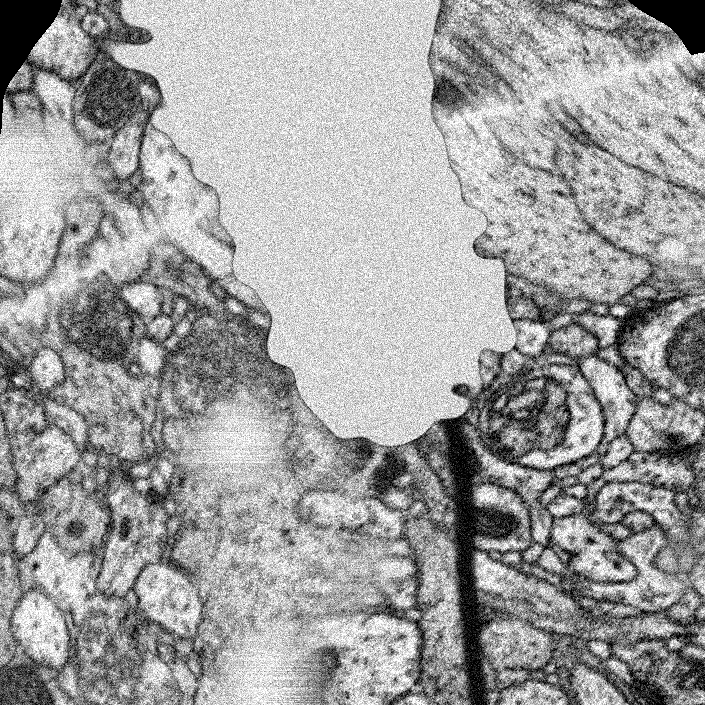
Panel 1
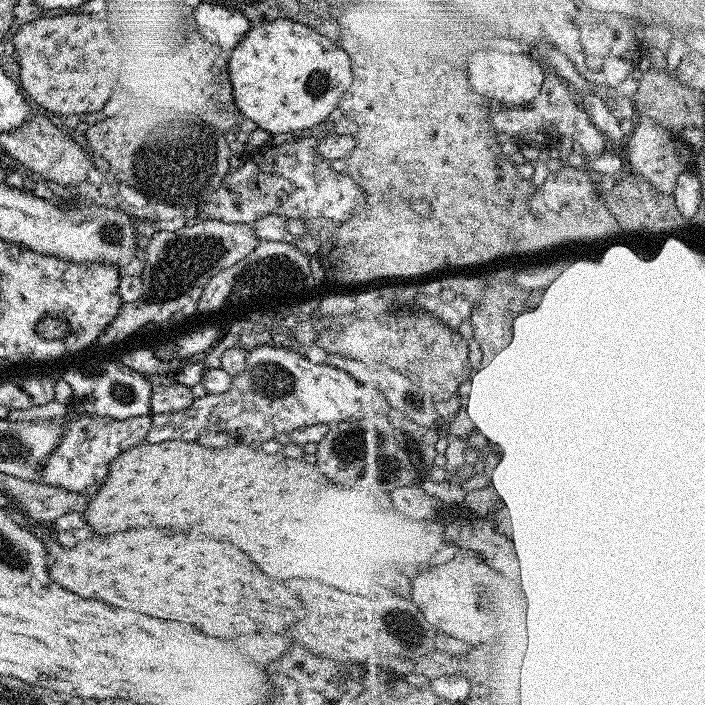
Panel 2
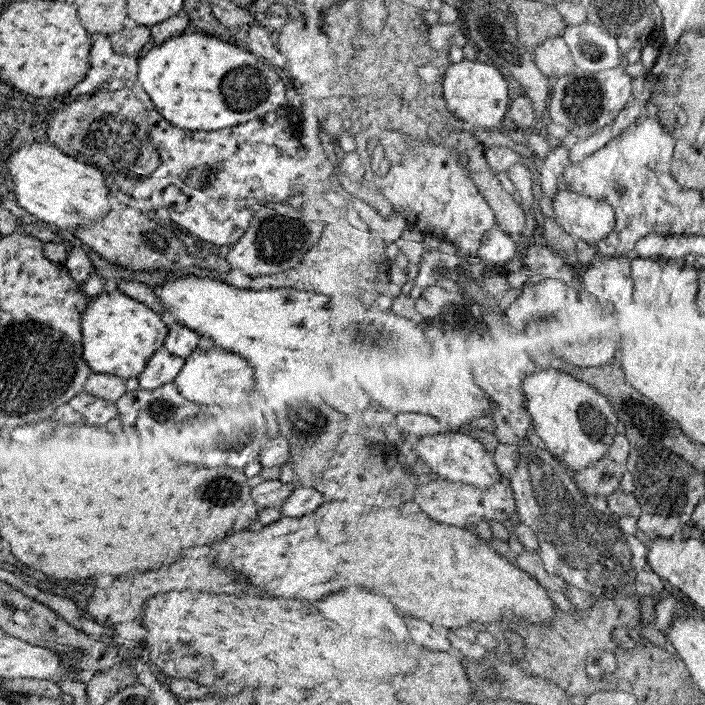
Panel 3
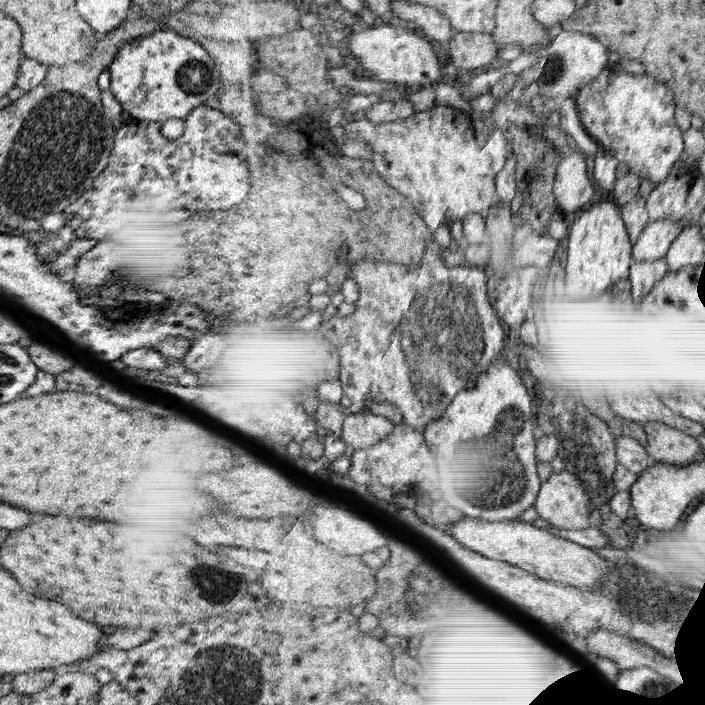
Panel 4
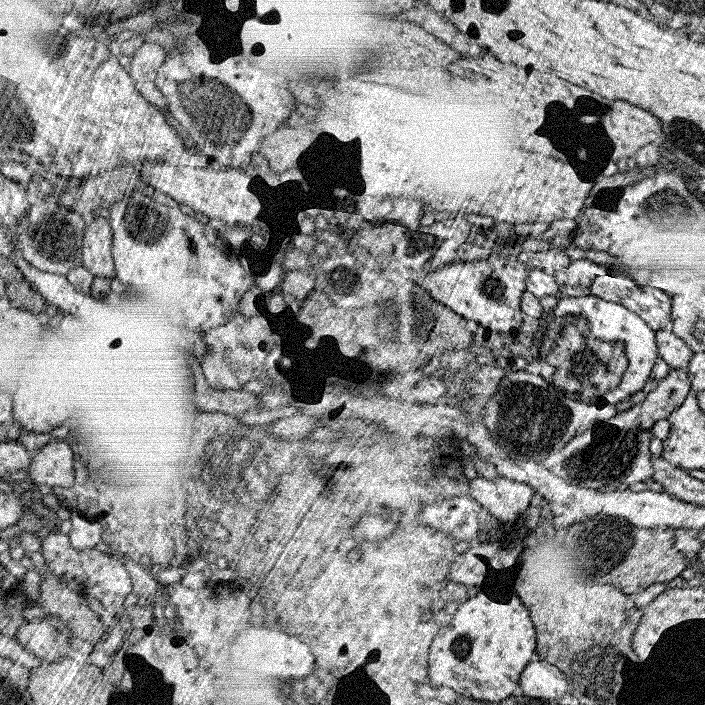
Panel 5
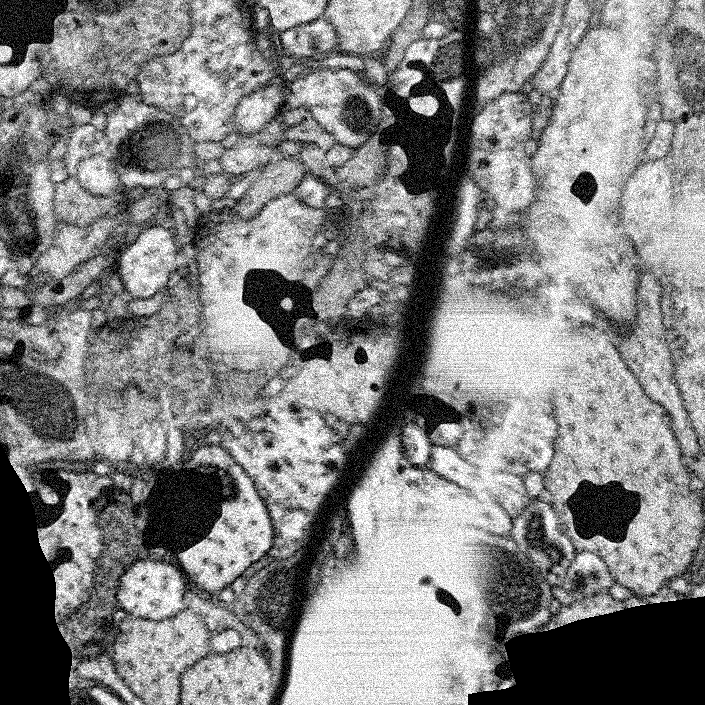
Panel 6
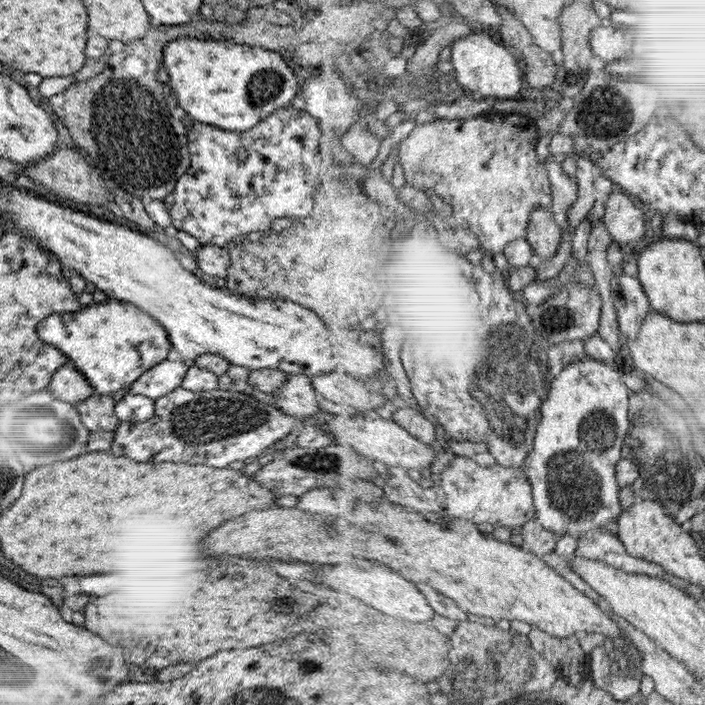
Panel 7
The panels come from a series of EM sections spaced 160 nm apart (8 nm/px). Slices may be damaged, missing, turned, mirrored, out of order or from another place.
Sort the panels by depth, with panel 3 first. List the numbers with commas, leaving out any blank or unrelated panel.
3, 6, 7, 4, 2, 5, 1

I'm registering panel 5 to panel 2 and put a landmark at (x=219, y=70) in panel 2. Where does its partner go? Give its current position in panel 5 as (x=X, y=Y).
(x=546, y=638)

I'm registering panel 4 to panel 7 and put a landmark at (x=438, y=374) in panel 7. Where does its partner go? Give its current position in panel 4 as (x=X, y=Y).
(x=364, y=355)

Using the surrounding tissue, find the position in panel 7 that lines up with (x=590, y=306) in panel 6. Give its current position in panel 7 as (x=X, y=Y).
(x=271, y=507)

